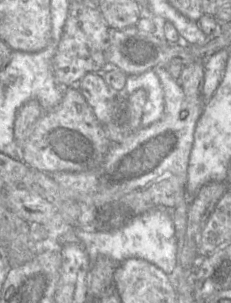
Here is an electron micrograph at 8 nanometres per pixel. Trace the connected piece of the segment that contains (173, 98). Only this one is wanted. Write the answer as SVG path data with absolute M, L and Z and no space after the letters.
M154 67L152 69L158 76L164 92L164 111L160 120L147 127L140 127L121 143L112 144L103 162L92 170L85 172L56 172L50 174L52 179L58 184L63 196L77 202L100 205L105 202L117 200L132 191L144 189L157 178L166 175L174 175L183 185L186 185L188 162L194 141L195 126L202 114L205 103L203 103L202 93L201 98L187 96L179 82L174 80L165 68L166 67Z

